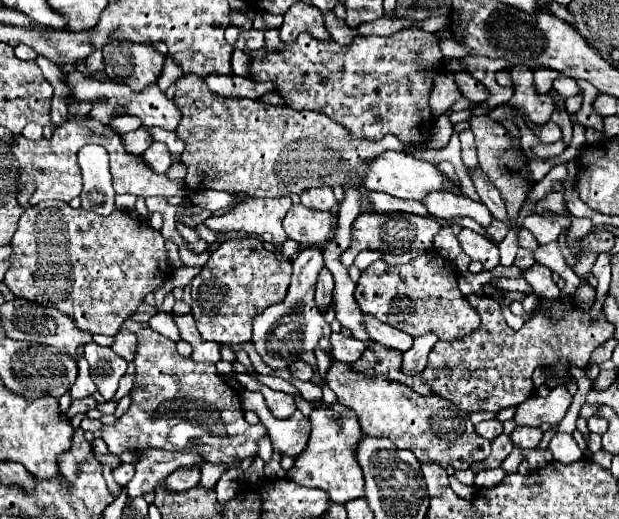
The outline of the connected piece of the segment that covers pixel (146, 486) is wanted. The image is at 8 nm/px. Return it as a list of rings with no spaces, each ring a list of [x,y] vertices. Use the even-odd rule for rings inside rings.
[[[161,450],[145,452],[145,460],[137,462],[137,472],[125,486],[127,500],[153,492],[157,484],[165,476],[169,476],[169,472],[181,468],[181,464],[201,464],[201,462],[203,462],[201,456],[193,456],[189,452],[161,452]]]

